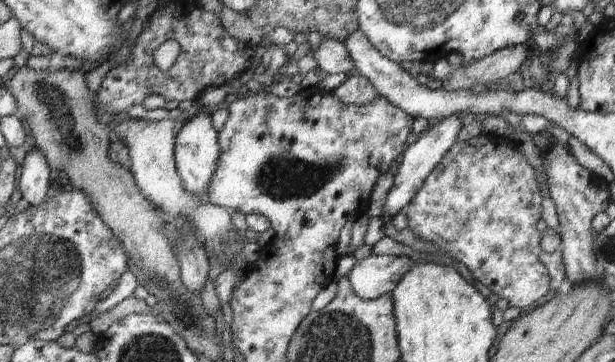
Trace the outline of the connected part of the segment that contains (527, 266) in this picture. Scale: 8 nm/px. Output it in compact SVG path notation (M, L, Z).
M481 132L467 141L457 140L401 212L419 238L437 244L441 251L451 254L453 264L467 277L473 276L489 288L492 300L505 298L509 307L517 306L522 311L530 309L550 289L549 273L539 257L541 233L537 222L542 218L541 195L536 170L527 163L515 141Z

